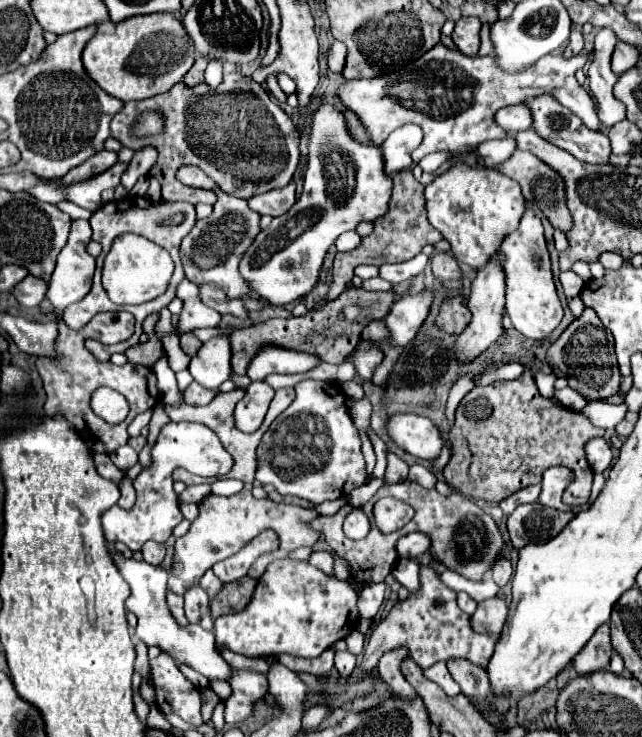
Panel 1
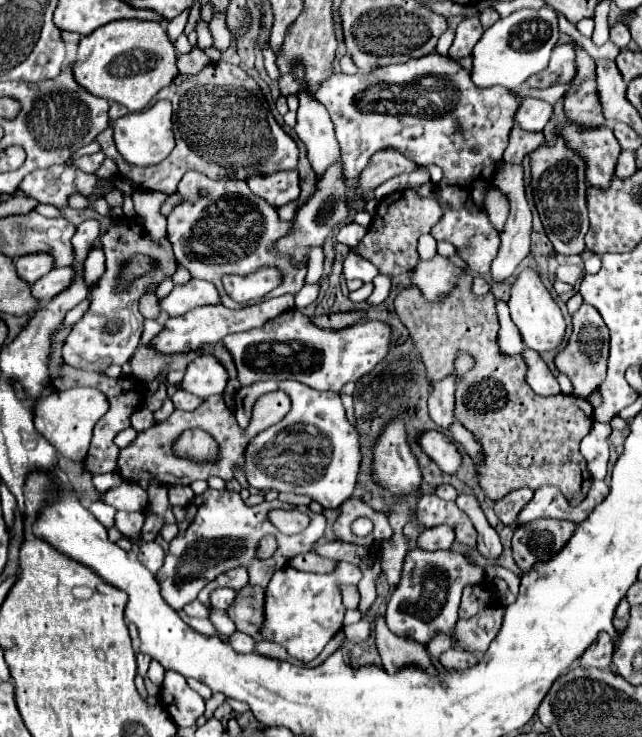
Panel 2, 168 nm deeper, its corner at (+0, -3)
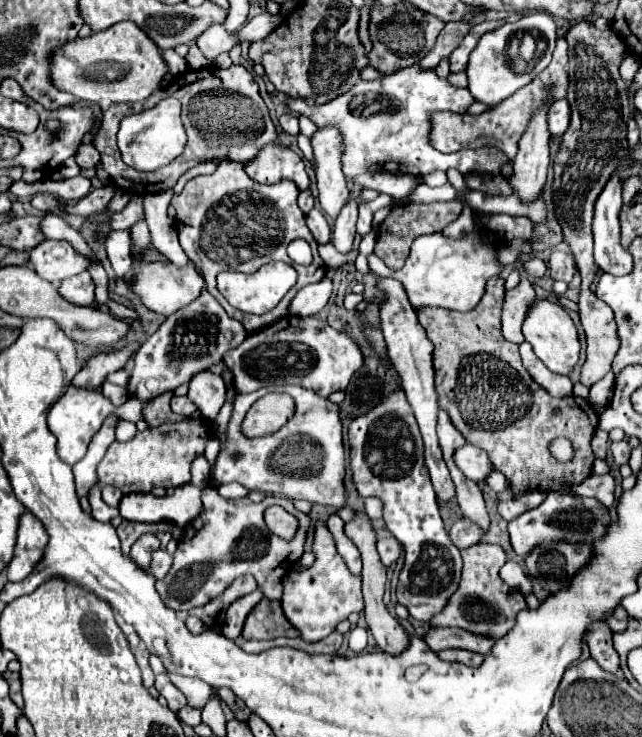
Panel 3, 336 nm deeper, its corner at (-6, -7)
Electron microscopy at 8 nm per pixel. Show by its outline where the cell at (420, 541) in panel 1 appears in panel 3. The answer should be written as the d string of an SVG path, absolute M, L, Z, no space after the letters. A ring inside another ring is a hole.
M463 517L463 519L457 519L457 523L451 527L449 537L459 549L467 549L467 547L471 547L471 545L481 541L483 531L479 529L479 525L475 525L473 521Z

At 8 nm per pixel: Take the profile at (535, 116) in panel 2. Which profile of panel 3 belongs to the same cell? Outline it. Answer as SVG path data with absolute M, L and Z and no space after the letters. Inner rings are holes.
M559 99L551 105L549 109L549 131L553 135L563 135L569 127L569 121L571 121L571 111L569 111L569 103L567 99Z

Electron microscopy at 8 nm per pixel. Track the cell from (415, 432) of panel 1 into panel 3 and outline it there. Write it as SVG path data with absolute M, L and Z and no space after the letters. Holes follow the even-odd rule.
M465 443L461 449L457 449L455 463L463 471L463 475L467 479L473 479L475 483L483 483L495 469L493 463L489 461L487 453L471 443Z

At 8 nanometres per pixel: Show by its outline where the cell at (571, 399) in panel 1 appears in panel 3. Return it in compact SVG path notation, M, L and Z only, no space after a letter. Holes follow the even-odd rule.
M527 341L521 343L521 359L523 359L523 367L531 373L531 377L547 389L547 393L551 393L553 397L567 397L573 391L573 383L569 377L561 377L551 373L539 357L535 357L531 345Z

